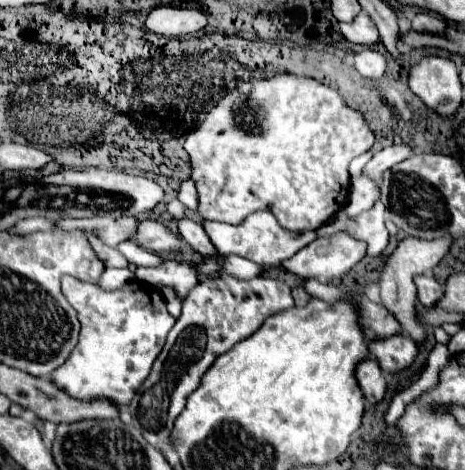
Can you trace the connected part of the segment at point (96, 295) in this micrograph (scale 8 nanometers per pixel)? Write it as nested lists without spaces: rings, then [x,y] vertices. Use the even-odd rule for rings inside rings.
[[[65,275],[61,283],[63,283],[63,293],[65,293],[67,301],[79,313],[81,333],[79,333],[77,347],[71,351],[69,359],[57,371],[53,371],[51,381],[81,401],[93,401],[93,399],[105,397],[105,399],[115,401],[119,407],[127,405],[133,399],[133,395],[137,393],[137,389],[141,387],[141,383],[147,379],[151,365],[157,359],[157,355],[161,353],[167,333],[171,331],[171,327],[175,323],[175,317],[171,317],[169,311],[165,309],[161,291],[155,285],[149,285],[143,281],[135,281],[135,285],[125,285],[117,291],[103,291],[93,283],[83,283],[69,275]]]

